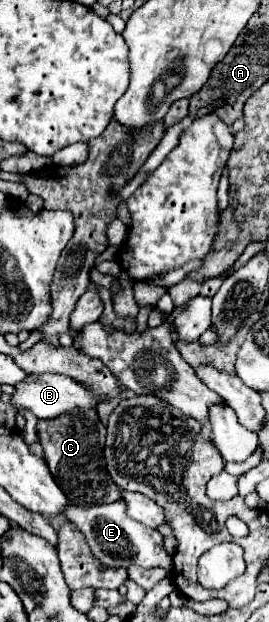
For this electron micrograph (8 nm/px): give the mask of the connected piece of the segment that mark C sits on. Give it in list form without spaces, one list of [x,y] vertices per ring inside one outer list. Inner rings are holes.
[[[76,410],[72,414],[64,414],[54,420],[40,420],[36,428],[40,432],[44,460],[50,466],[56,484],[60,484],[60,488],[74,506],[88,508],[120,500],[122,492],[106,470],[106,458],[104,458],[106,428],[102,426],[94,410]]]

